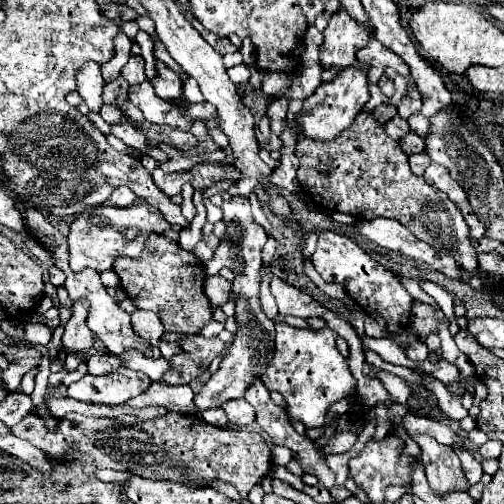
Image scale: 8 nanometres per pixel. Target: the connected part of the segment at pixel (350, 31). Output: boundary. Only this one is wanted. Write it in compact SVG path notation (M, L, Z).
M335 11L323 31L323 45L319 47L321 67L349 67L355 65L355 53L369 41L369 33L363 25L353 21L347 11Z

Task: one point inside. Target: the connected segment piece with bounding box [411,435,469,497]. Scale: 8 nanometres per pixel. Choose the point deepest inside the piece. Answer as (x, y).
(444, 473)

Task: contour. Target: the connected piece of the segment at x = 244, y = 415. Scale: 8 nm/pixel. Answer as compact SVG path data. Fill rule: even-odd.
M245 399L227 401L223 405L223 411L227 413L229 421L237 427L245 427L245 425L251 425L255 421L255 409Z

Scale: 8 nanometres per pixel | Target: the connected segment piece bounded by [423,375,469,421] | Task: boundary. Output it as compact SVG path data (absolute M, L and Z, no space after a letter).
M423 375L423 385L427 389L431 389L435 395L437 395L437 401L439 401L439 409L443 411L443 415L447 415L449 419L465 419L469 413L467 409L461 405L461 395L455 395L451 393L449 389L445 389L445 385L441 381L433 381L429 375Z

